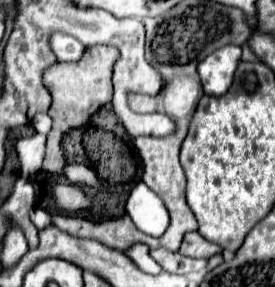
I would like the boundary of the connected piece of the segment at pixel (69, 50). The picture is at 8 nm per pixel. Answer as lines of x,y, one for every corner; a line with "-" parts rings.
53,34
51,48
59,62
77,62
77,58
85,54
85,46
77,42
73,36
65,36
65,34

